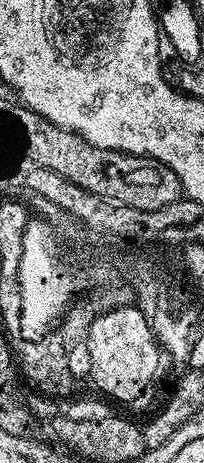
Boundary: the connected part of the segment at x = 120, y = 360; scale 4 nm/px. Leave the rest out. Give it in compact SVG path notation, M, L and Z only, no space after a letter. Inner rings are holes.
M115 308L112 312L100 311L92 328L87 332L85 352L91 363L91 380L107 396L127 404L135 400L151 384L159 372L161 349L155 338L152 321L135 308Z

